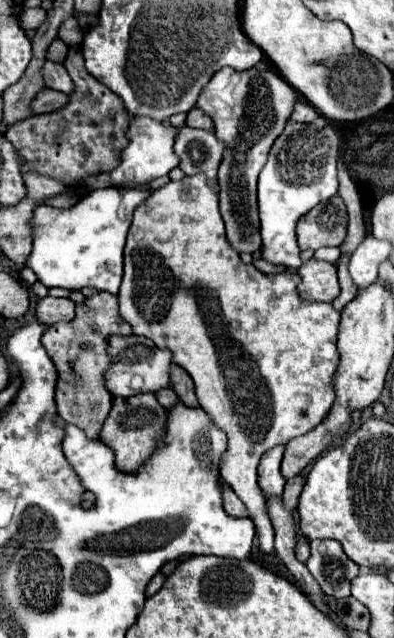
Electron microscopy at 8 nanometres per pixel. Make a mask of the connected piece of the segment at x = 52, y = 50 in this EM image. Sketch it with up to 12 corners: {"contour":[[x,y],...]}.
{"contour":[[55,39],[49,45],[47,59],[63,63],[67,59],[69,47]]}

